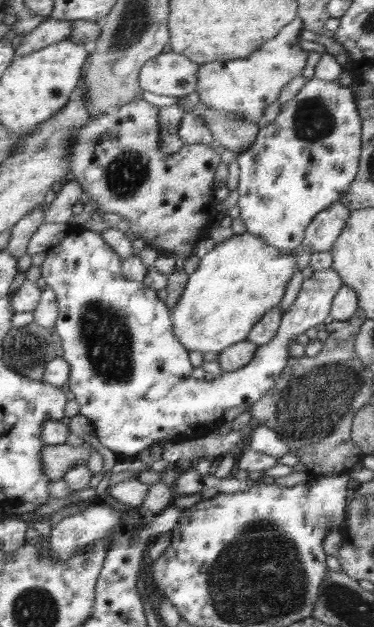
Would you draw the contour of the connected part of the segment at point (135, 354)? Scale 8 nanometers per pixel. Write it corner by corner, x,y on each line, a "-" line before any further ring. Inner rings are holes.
73,230
67,234
60,244
52,247
47,253
47,259
41,265
42,275
47,280
47,286
52,287
58,295
60,318
58,325
55,327
55,332
63,340
65,357
70,361
72,367
69,383
70,389
76,394
76,401
81,404
80,413
89,419
102,445
115,452
119,458
128,457
131,459
139,457
140,453
143,453
145,449
149,449
149,447
156,443
165,443
169,445
172,442
207,436
209,429
213,429
215,423
221,421
221,415
223,415
227,409
231,409
231,407
244,407
249,409
253,403
259,401
265,393
275,387
277,381
279,381
280,375
285,371
288,359
290,358
288,348
289,341
290,343
293,343
292,341
298,335
305,333
307,329
311,329
311,327
315,327
315,325
319,325
319,323
325,321
327,315
331,313
332,303
335,301
336,294
339,293
341,287
344,286
341,276
333,268
314,271
309,279
304,280
300,293
297,294
296,302
292,304
292,307
289,308
289,310
283,313
275,337
270,339
269,343
259,347
252,361
249,362
247,366
241,367
241,369
225,372
222,376
217,376
211,381
206,381
204,379
191,377
191,371
194,369
194,367
191,367
191,357
187,354
185,344
179,339
179,336
175,331
172,310
168,307
166,301
163,301
163,299
159,297
157,289
149,287
144,281
137,282
136,280
129,279
128,276
124,274
124,258
120,252
112,246
112,244
107,242
107,239
104,238
102,233
95,232
95,230

